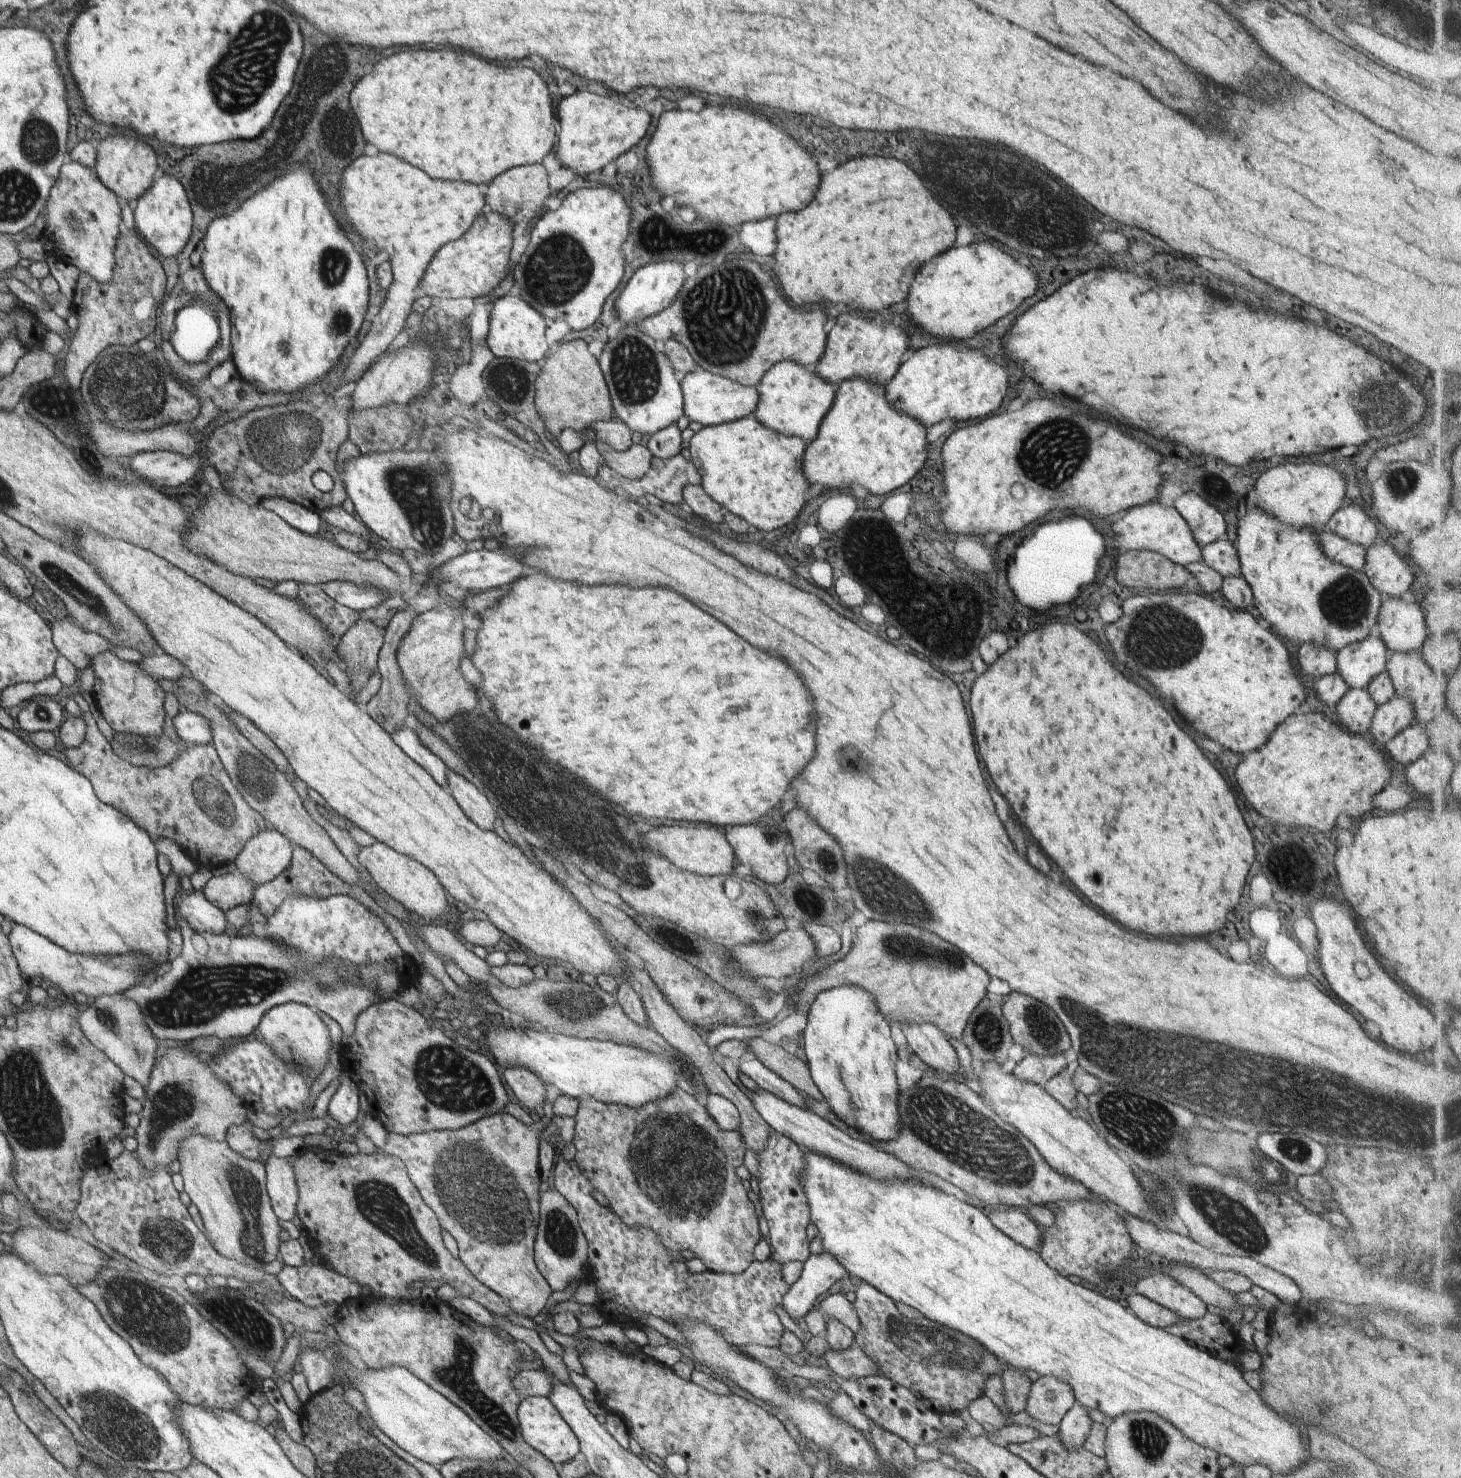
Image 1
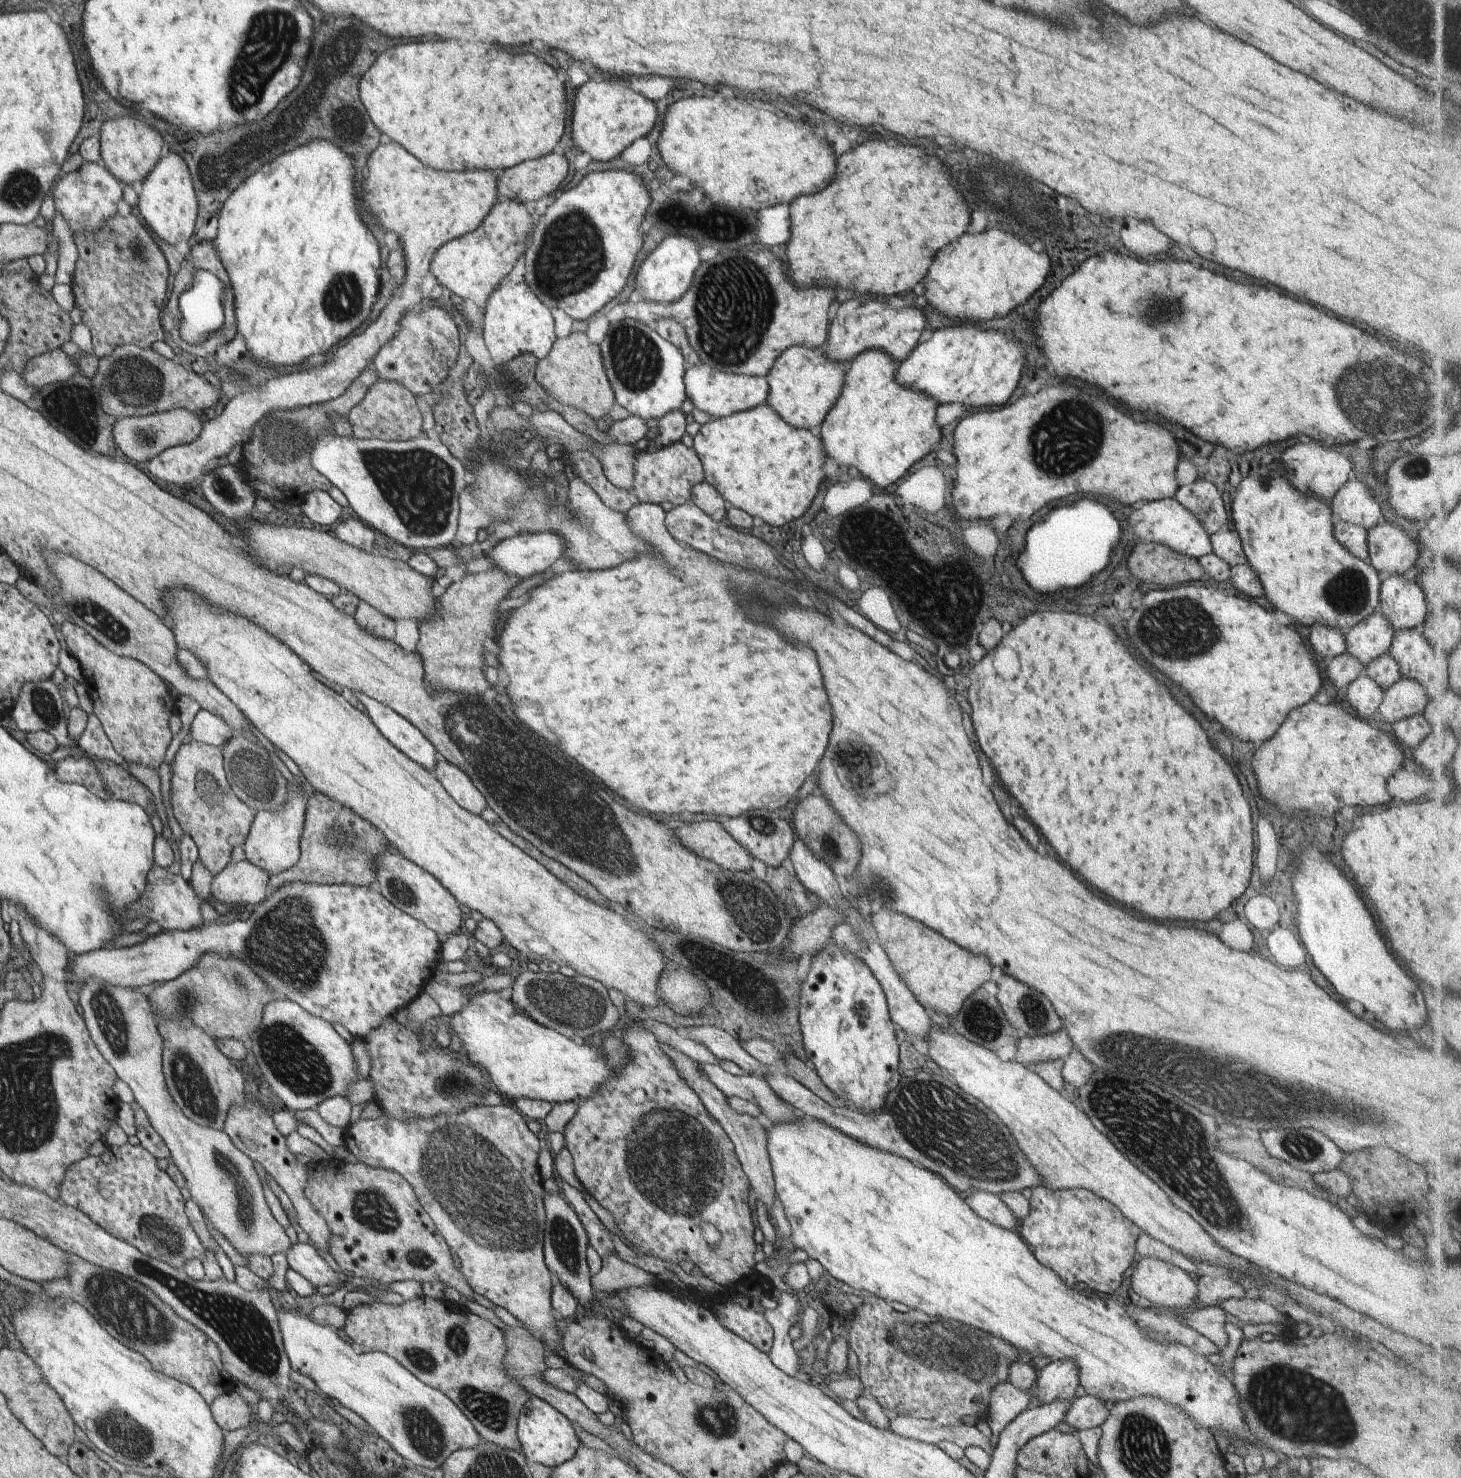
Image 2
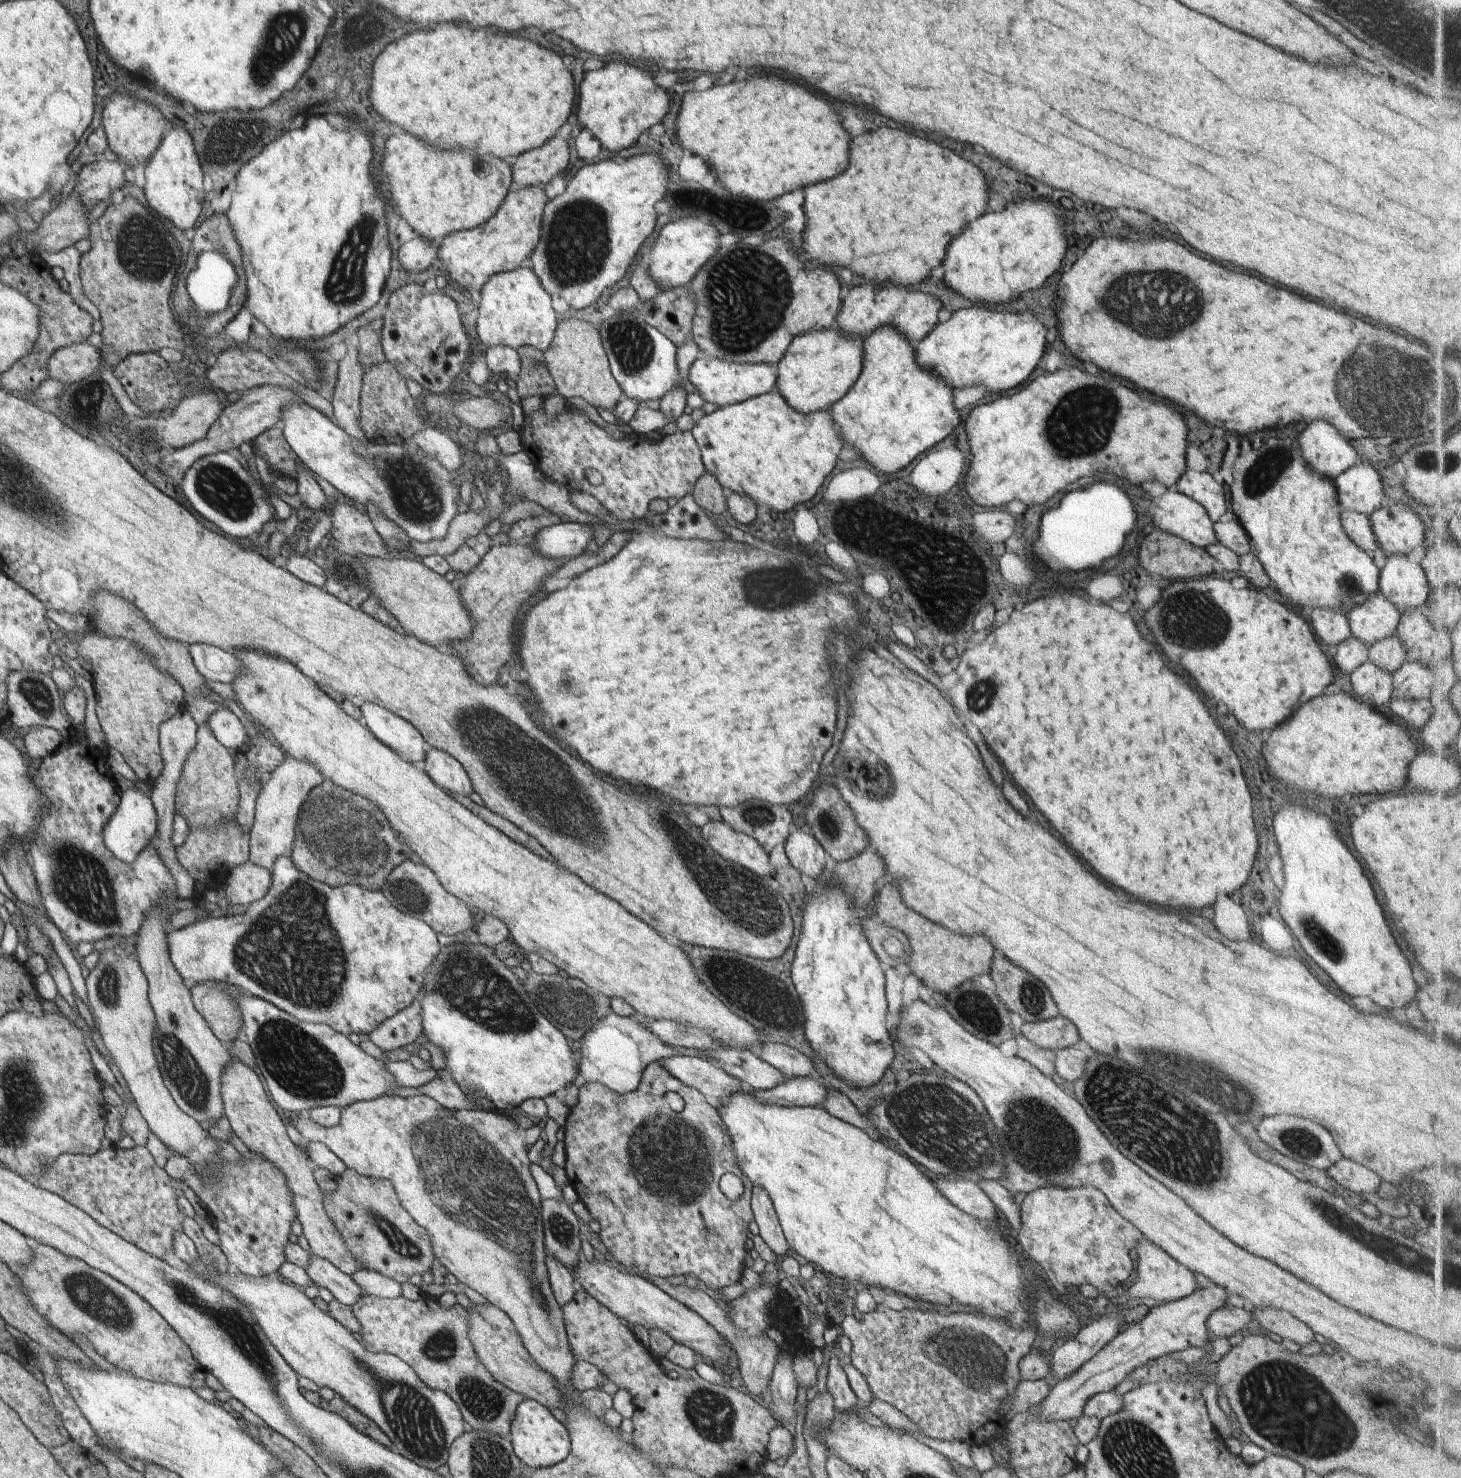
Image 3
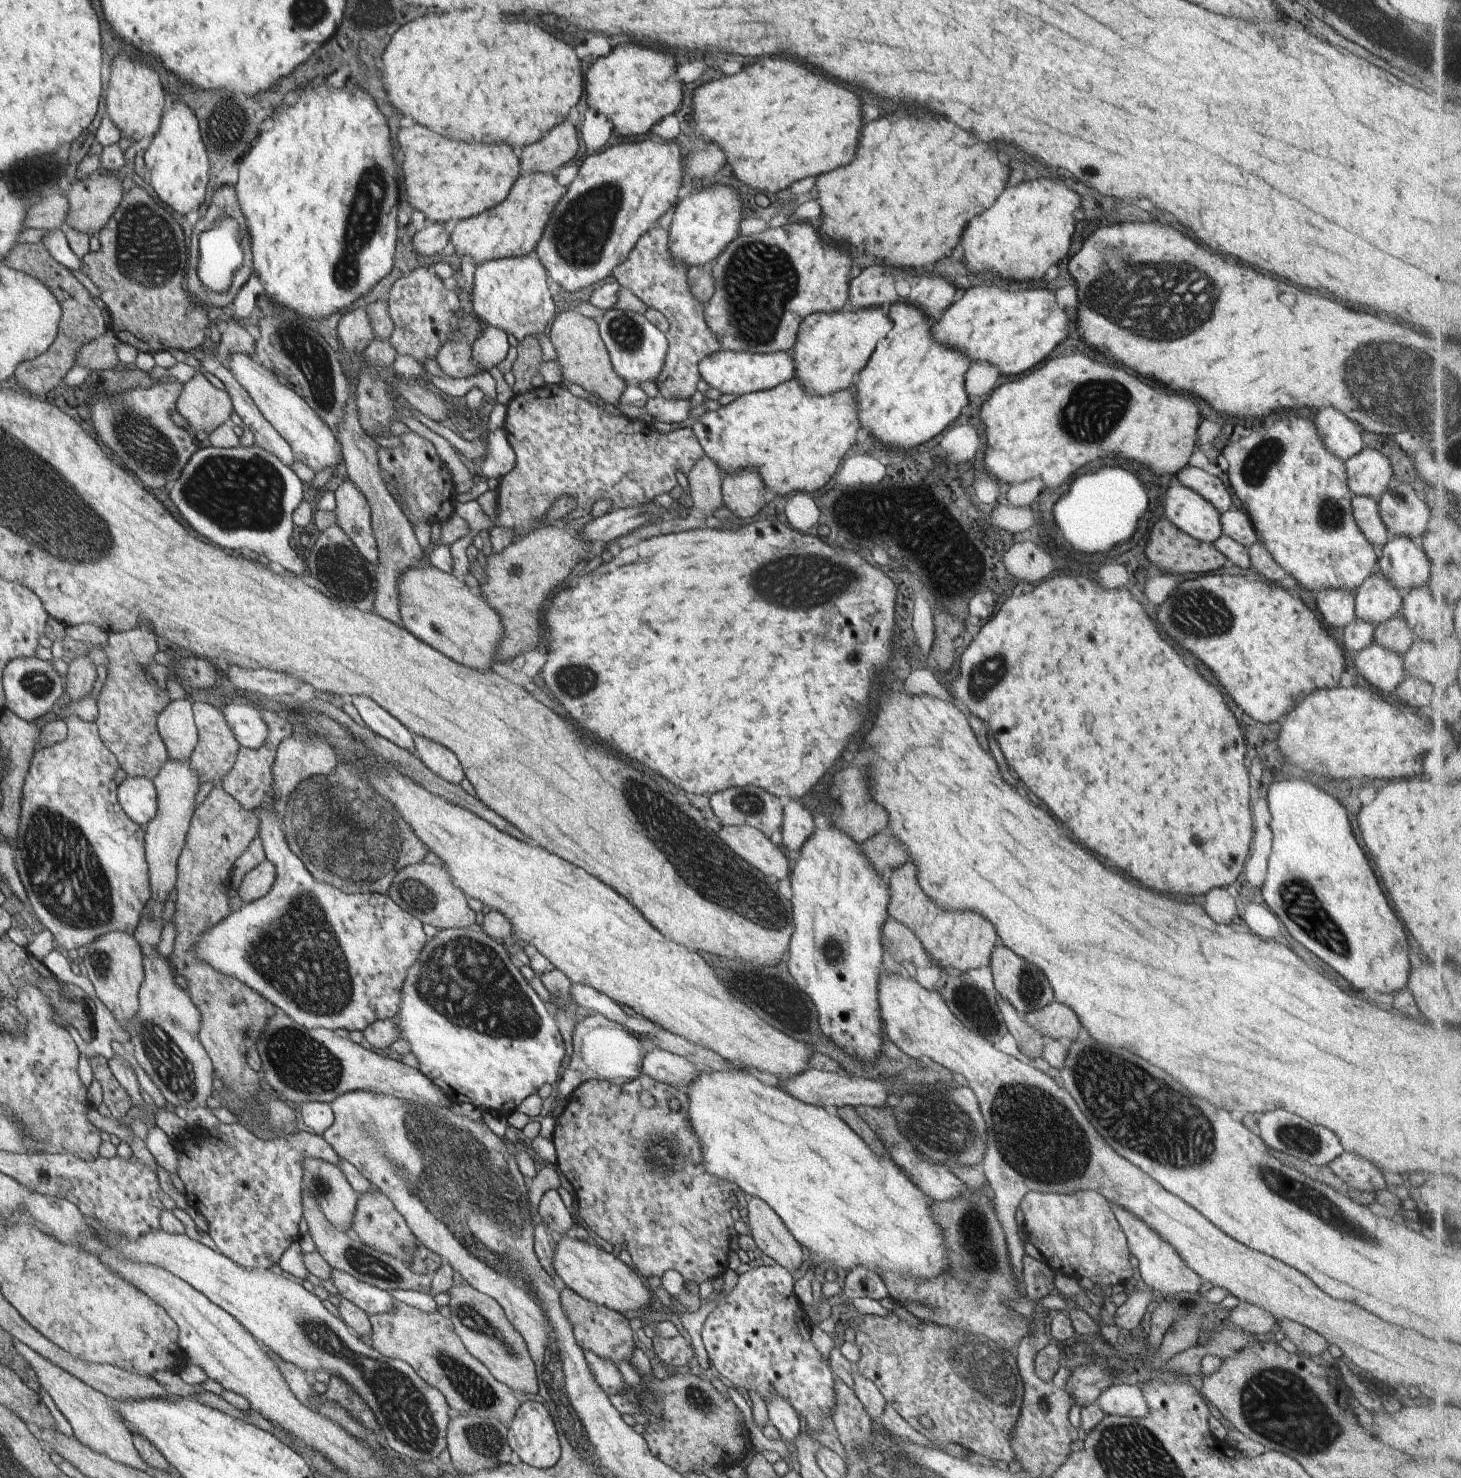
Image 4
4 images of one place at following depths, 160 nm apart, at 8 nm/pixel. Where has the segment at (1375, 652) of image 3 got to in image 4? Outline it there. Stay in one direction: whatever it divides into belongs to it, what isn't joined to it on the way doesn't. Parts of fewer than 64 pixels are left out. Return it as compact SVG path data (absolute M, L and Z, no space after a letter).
M1402 615L1376 626L1374 636L1374 642L1401 657L1412 646L1415 639L1414 633L1409 629Z

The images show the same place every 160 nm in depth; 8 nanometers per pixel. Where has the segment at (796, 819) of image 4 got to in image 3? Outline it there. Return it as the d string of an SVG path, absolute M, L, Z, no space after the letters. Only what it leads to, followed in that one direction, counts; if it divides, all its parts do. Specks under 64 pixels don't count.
M792 826L785 842L785 853L792 866L800 873L817 881L826 878L826 851L808 827Z

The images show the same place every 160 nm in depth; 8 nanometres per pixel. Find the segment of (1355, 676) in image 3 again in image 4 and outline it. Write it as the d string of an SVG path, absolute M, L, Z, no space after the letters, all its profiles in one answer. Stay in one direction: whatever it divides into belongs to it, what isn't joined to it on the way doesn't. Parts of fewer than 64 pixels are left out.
M1376 642L1363 648L1354 659L1356 670L1368 686L1392 696L1405 679L1403 657Z

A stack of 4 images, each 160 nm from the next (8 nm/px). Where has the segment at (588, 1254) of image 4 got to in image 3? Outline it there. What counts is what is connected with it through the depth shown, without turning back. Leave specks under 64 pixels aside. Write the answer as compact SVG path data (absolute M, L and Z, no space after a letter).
M595 1259L587 1262L579 1260L575 1268L570 1270L575 1280L582 1284L588 1294L609 1308L626 1324L644 1326L649 1330L661 1330L673 1338L675 1343L690 1347L696 1355L702 1356L718 1370L719 1364L739 1369L739 1360L733 1346L714 1326L709 1325L704 1318L645 1277L628 1270L618 1270L609 1262L599 1262Z

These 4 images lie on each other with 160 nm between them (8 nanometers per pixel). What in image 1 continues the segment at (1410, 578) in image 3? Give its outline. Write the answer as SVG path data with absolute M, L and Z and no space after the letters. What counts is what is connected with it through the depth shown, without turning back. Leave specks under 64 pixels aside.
M1385 598L1377 616L1375 631L1390 654L1418 650L1428 635L1424 610L1418 604L1408 604L1405 598Z

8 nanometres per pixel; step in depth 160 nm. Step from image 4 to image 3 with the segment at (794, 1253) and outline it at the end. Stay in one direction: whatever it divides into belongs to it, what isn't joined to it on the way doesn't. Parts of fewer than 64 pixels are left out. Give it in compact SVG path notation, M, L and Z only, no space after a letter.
M753 1185L751 1198L751 1209L753 1218L760 1229L761 1236L768 1246L782 1257L791 1252L790 1245L786 1240L779 1218L777 1217L775 1206L765 1188L760 1185Z

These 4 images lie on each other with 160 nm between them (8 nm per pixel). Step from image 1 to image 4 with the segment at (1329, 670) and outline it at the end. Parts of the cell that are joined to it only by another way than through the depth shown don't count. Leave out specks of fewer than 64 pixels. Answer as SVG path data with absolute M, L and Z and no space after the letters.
M1321 590L1314 599L1326 626L1343 629L1356 618L1355 595L1352 592Z

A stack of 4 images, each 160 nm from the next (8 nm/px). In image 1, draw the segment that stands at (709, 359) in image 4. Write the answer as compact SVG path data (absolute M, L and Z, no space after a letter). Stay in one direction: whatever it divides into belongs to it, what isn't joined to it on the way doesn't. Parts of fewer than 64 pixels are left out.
M697 366L685 376L680 376L683 392L683 411L692 422L702 426L719 425L732 422L756 410L759 401L757 387L747 387L730 380L728 377L717 375Z

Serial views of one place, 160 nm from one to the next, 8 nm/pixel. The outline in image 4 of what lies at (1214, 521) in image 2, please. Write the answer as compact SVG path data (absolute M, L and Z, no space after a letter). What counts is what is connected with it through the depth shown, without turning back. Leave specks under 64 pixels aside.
M1190 464L1184 467L1176 476L1185 487L1191 488L1194 492L1204 497L1220 514L1234 508L1232 496L1226 490L1226 486L1220 478L1209 474L1207 471Z

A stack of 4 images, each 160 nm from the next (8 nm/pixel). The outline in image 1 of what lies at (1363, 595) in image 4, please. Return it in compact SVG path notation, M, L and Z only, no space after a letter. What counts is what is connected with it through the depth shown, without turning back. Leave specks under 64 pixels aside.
M1374 631L1363 641L1349 644L1336 652L1336 672L1339 672L1339 675L1349 689L1364 689L1375 676L1385 671L1389 657L1390 652L1386 648L1384 641L1379 637L1379 634Z

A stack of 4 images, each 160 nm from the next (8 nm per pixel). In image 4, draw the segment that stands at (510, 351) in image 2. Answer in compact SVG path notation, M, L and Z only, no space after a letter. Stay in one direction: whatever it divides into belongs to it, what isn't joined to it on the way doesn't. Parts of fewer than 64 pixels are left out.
M529 254L485 262L476 266L475 286L470 298L473 312L486 327L500 328L518 341L536 337L543 350L543 360L554 361L555 350L546 336L546 328L557 315L557 308L548 292L546 271L539 258L531 258Z

